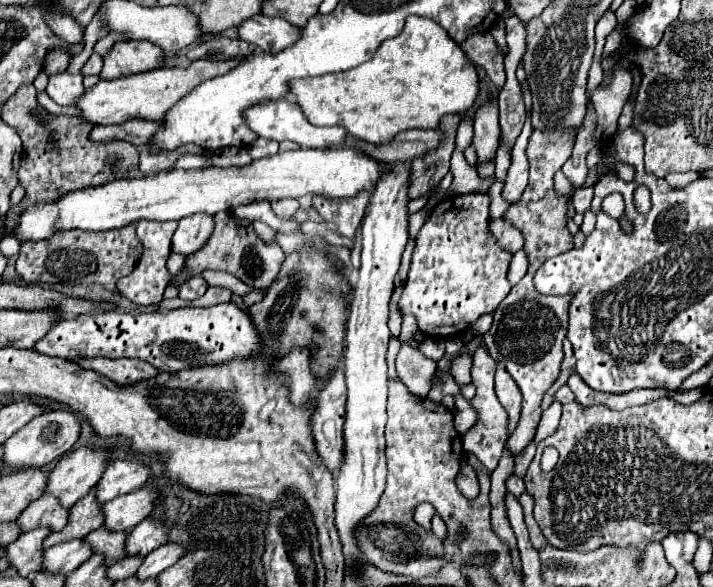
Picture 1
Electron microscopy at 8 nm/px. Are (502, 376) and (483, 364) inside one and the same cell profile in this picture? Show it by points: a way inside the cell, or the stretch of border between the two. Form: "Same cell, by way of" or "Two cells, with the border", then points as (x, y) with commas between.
Two cells, with the border (498, 364), (495, 371), (495, 393), (500, 404), (508, 413), (507, 433), (509, 437)

